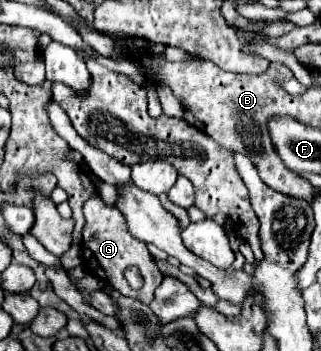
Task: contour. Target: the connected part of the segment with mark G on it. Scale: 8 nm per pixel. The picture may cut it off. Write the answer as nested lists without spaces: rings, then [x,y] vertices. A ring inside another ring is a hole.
[[[100,195],[88,199],[84,203],[84,217],[86,217],[86,225],[84,225],[84,241],[82,241],[82,259],[84,259],[84,265],[86,269],[98,277],[100,281],[104,281],[106,285],[118,289],[122,295],[126,297],[134,297],[134,299],[140,299],[142,303],[150,303],[152,297],[154,297],[154,291],[156,287],[162,283],[164,275],[158,271],[158,267],[154,265],[148,249],[146,249],[146,243],[138,241],[136,237],[130,235],[128,231],[128,225],[126,225],[126,219],[122,217],[122,213],[116,209],[116,207],[108,207]],[[126,267],[138,267],[142,277],[144,277],[144,287],[140,291],[134,291],[126,279],[124,279],[124,269]]]

